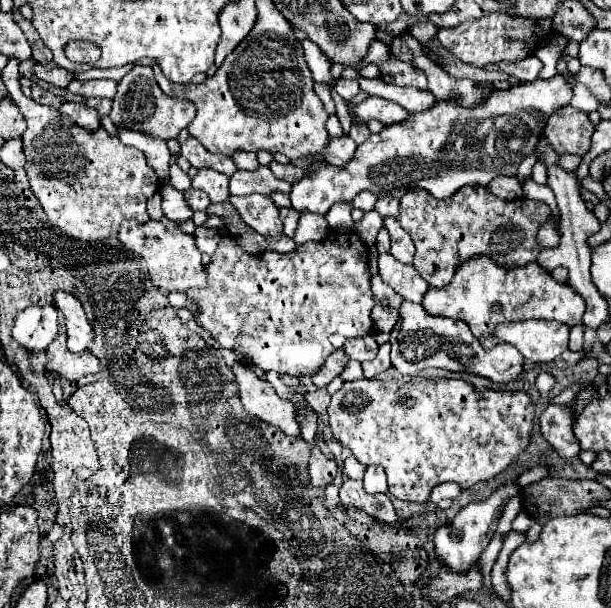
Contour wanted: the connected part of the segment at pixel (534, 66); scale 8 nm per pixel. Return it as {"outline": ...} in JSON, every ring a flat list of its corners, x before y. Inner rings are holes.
{"outline":[[529,56,521,62,515,62,515,64,507,64,507,62,499,62,499,64,491,64,491,66,485,66,485,70,501,70,501,72,507,72,509,76,521,80,521,82,533,82,537,80,537,74,541,70,541,60,535,58,535,56]]}

